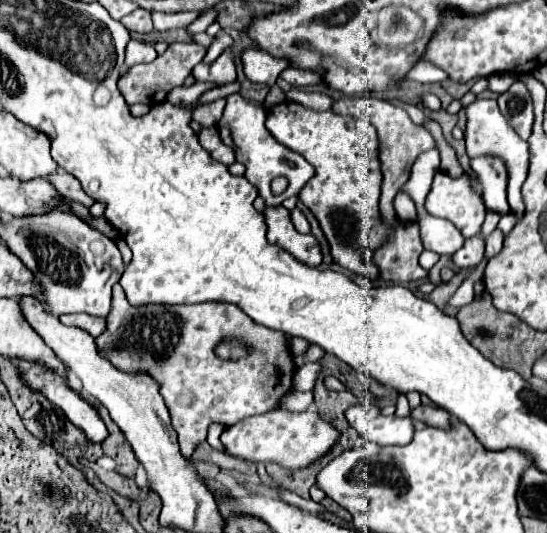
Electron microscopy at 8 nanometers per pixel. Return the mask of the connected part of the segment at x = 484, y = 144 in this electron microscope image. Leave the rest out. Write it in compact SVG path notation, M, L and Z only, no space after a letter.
M476 99L470 105L466 105L466 131L464 131L466 151L470 157L476 155L498 155L506 161L508 167L508 203L516 211L516 217L524 213L524 203L520 195L520 187L528 173L528 143L522 141L514 129L508 125L508 121L498 111L496 99Z

